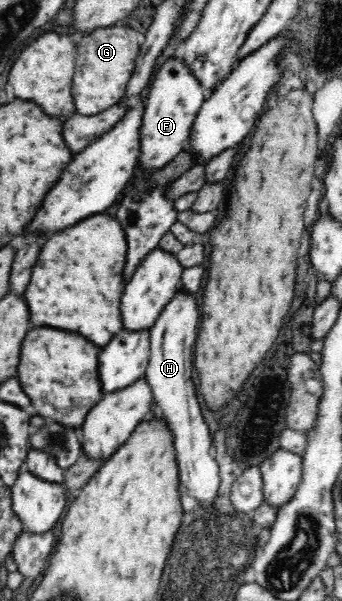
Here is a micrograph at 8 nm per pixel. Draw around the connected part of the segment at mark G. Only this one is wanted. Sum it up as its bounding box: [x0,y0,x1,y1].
[72,22,140,116]

